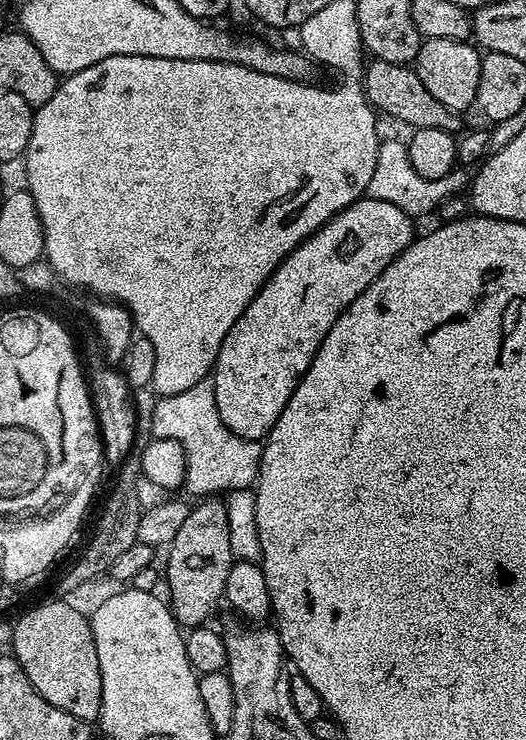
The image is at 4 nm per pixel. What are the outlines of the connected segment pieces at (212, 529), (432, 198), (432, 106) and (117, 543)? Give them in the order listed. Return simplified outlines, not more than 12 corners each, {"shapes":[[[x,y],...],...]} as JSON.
{"shapes":[[[228,506],[187,509],[168,565],[181,629],[207,625],[234,557]],[[381,139],[367,195],[407,216],[459,197],[469,173],[422,178],[403,139]],[[373,59],[364,95],[412,130],[453,134],[461,117],[415,67]],[[140,452],[96,520],[92,541],[60,580],[59,595],[88,584],[138,542]]]}

